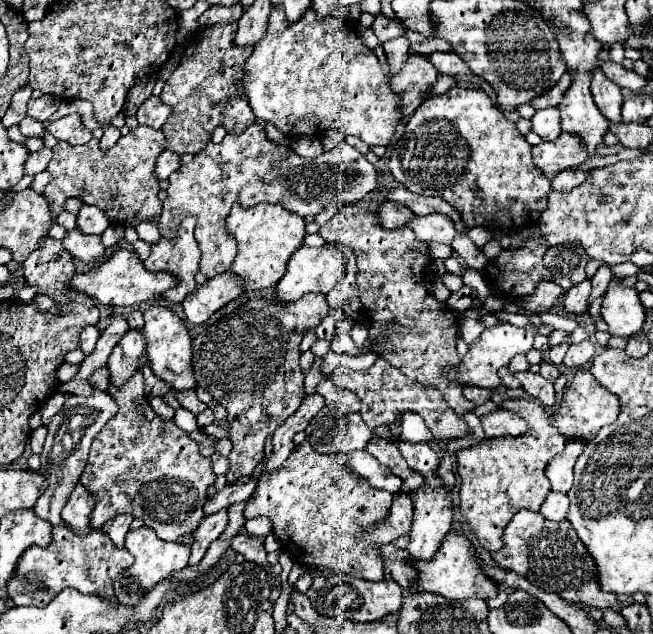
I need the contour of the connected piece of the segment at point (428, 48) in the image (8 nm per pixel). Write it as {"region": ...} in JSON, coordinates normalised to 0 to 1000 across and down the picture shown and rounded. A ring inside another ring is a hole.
{"region":[[[622,52],[619,55],[628,68],[628,84],[637,84],[637,87],[658,87],[665,80],[689,80],[689,71],[671,58],[643,58],[640,52]]]}

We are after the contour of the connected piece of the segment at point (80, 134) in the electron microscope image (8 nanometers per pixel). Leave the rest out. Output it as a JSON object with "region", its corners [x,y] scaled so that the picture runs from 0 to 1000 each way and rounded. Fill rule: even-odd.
{"region":[[[110,181],[110,185],[98,185],[98,188],[89,188],[83,191],[74,207],[92,219],[92,222],[101,222],[107,229],[132,229],[138,219],[141,219],[141,210],[138,203],[126,194],[126,188],[119,181]]]}

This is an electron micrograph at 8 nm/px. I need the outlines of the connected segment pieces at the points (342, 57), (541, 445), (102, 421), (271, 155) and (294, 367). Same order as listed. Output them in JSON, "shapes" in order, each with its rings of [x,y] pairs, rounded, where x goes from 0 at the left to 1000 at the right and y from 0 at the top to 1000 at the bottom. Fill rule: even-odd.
{"shapes":[[[[478,11],[450,39],[438,36],[438,24],[432,24],[432,14],[417,14],[407,62],[395,68],[395,77],[389,77],[389,84],[377,96],[371,134],[389,181],[447,216],[521,203],[530,213],[551,216],[564,232],[594,229],[606,210],[606,197],[613,194],[616,153],[600,144],[600,134],[588,118],[573,80],[564,77],[545,52],[536,52],[527,33],[515,27],[487,33],[487,24],[484,17],[478,17]]],[[[775,632],[775,645],[787,645],[793,655],[799,655],[812,667],[812,683],[796,689],[753,689],[741,692],[735,702],[698,711],[698,730],[701,746],[708,756],[704,771],[704,806],[714,825],[726,834],[735,860],[744,869],[763,869],[769,856],[769,834],[778,828],[778,822],[793,809],[796,803],[827,803],[836,781],[842,778],[842,762],[833,749],[836,730],[855,718],[867,692],[842,674],[845,655],[830,645],[821,632]]],[[[147,614],[141,626],[119,626],[119,623],[107,623],[107,629],[98,636],[98,642],[77,661],[74,667],[74,689],[67,699],[67,711],[61,715],[64,724],[64,737],[61,746],[74,756],[74,771],[67,774],[67,781],[58,787],[52,806],[61,819],[77,822],[80,828],[95,828],[98,819],[92,815],[95,800],[101,797],[110,768],[119,765],[123,749],[129,746],[132,727],[135,727],[135,715],[138,715],[138,699],[144,696],[144,689],[150,686],[150,680],[156,677],[156,670],[162,670],[162,664],[181,648],[178,632]]],[[[389,194],[371,213],[349,210],[340,226],[322,222],[294,257],[279,260],[257,279],[257,285],[257,314],[251,317],[242,345],[245,371],[266,377],[273,371],[273,355],[285,342],[303,342],[297,371],[309,396],[306,427],[325,440],[349,427],[364,399],[361,377],[346,364],[346,342],[358,320],[374,330],[395,320],[432,320],[459,342],[481,342],[505,320],[521,323],[560,314],[579,295],[579,267],[530,222],[490,248],[456,248],[444,232],[410,222],[404,203]]],[[[475,462],[456,472],[456,478],[420,478],[420,472],[383,472],[368,481],[355,497],[337,503],[328,513],[312,516],[297,532],[297,588],[306,610],[312,610],[337,639],[346,642],[349,667],[352,667],[352,696],[355,711],[349,718],[352,740],[346,746],[346,759],[355,765],[364,752],[383,749],[395,727],[404,724],[404,699],[420,680],[459,642],[466,629],[466,588],[459,582],[459,554],[456,544],[466,532],[466,522],[484,516],[502,497],[499,465]]]]}

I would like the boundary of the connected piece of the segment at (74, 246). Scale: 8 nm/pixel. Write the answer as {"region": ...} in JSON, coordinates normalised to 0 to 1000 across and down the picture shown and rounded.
{"region":[[[119,361],[101,368],[101,374],[98,374],[95,383],[98,383],[101,396],[110,405],[123,409],[126,415],[144,415],[144,412],[150,412],[159,402],[159,396],[162,396],[162,390],[156,386],[156,374],[126,371]]]}

